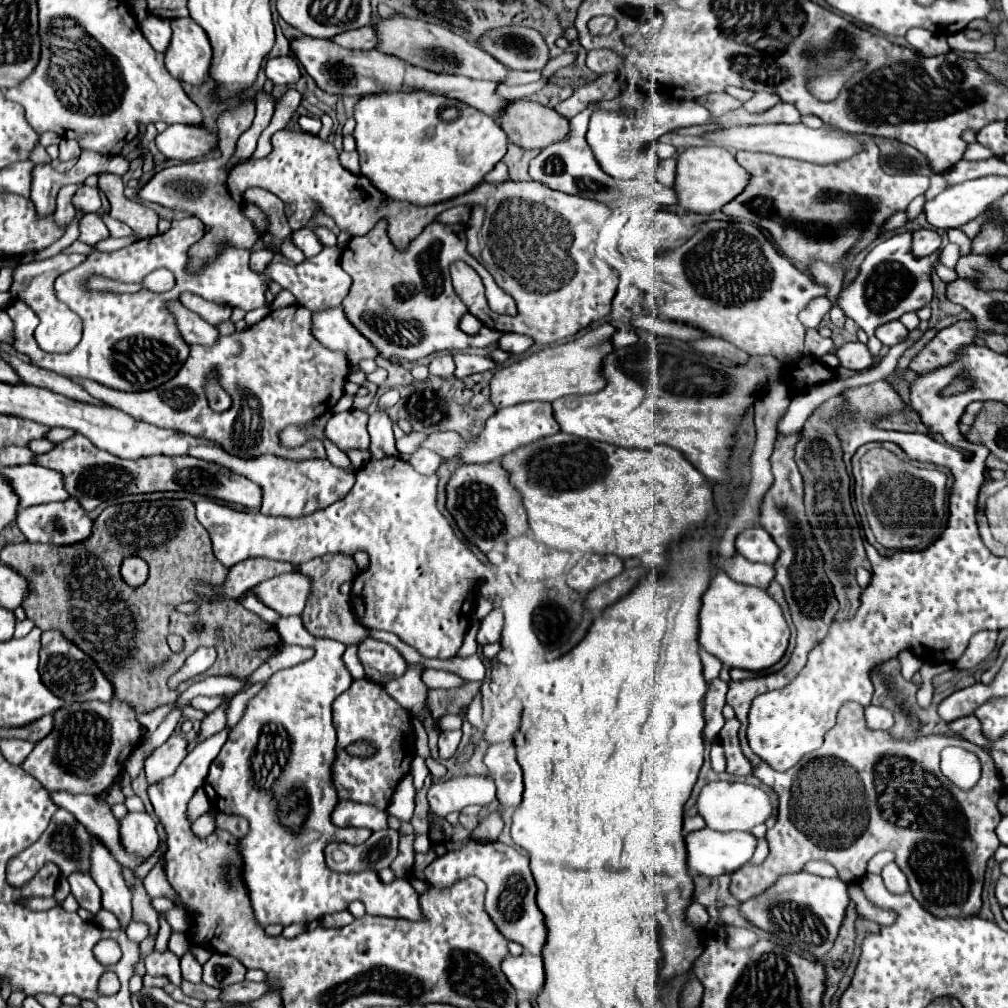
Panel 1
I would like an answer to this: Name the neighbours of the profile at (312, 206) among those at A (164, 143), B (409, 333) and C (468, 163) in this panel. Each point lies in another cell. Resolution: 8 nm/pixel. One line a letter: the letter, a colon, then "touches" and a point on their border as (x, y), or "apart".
A: touches (194, 160)
B: touches (387, 234)
C: touches (396, 199)

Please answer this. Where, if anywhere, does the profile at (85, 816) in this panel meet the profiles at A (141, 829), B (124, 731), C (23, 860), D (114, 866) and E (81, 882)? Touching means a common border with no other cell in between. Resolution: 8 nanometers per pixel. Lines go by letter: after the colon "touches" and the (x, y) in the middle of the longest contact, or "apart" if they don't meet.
A: touches (121, 846)
B: touches (74, 793)
C: touches (75, 819)
D: touches (107, 848)
E: apart

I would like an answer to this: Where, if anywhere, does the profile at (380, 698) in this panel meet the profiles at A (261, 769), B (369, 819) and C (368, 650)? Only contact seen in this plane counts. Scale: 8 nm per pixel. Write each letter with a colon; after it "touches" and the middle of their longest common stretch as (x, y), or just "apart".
A: touches (336, 739)
B: touches (363, 803)
C: touches (373, 680)

